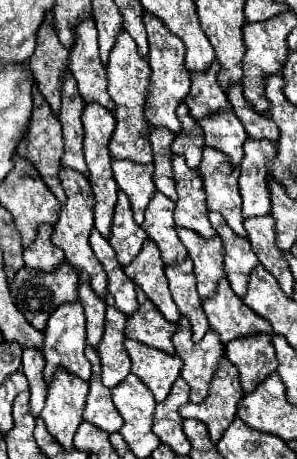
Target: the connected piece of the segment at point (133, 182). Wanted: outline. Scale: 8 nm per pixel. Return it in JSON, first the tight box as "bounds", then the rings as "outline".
{"bounds":[112,161,156,225],"outline":[[[112,161],[114,169],[114,179],[118,187],[128,195],[132,211],[134,211],[134,221],[138,225],[144,223],[144,211],[150,203],[150,199],[156,193],[152,175],[154,175],[154,165],[138,165],[130,161]]]}

